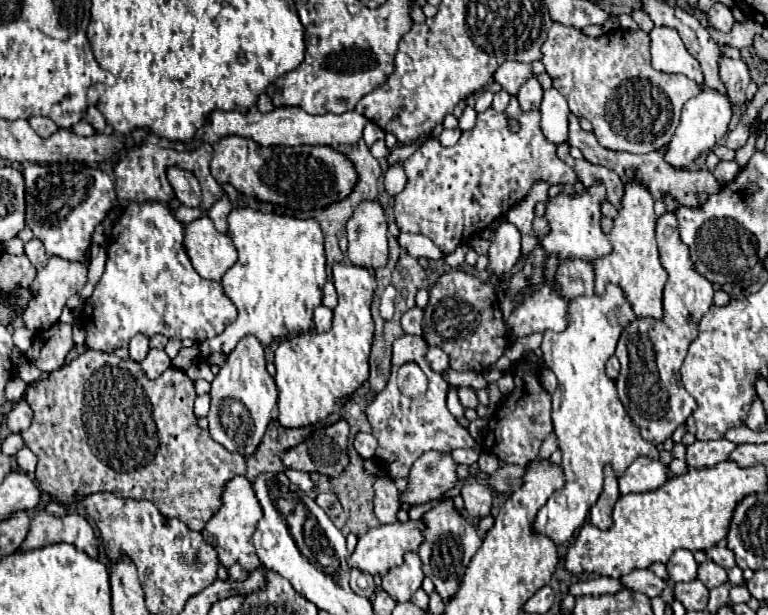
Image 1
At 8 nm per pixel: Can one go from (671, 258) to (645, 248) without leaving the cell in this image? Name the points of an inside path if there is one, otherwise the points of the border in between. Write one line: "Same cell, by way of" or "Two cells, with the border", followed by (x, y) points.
Two cells, with the border (663, 312), (663, 291), (668, 279), (668, 271), (665, 271), (664, 266), (660, 262), (660, 251), (658, 250), (655, 237), (657, 217)

